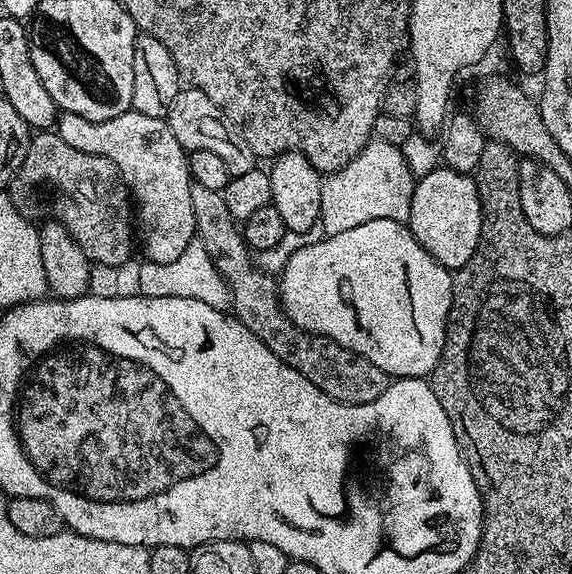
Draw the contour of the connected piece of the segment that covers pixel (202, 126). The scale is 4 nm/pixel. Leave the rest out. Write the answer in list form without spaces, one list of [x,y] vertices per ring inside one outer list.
[[[194,88],[180,89],[177,100],[173,100],[173,108],[169,108],[165,121],[173,136],[177,136],[177,144],[181,144],[184,150],[214,152],[215,155],[221,156],[232,178],[256,169],[257,159],[249,144],[238,129],[228,122],[227,117],[217,108],[217,104],[213,104],[213,100],[205,96],[205,92]]]

